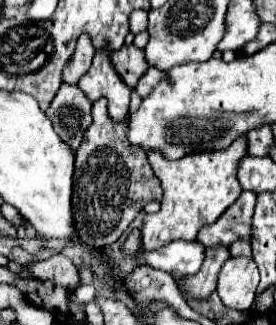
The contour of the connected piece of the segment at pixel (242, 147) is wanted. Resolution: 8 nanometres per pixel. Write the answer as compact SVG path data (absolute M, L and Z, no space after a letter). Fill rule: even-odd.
M238 137L228 149L212 153L194 153L178 161L164 159L158 151L148 153L154 175L160 179L164 197L158 213L146 215L142 225L142 245L146 251L168 245L172 241L192 241L198 237L198 231L206 225L212 225L242 193L238 183L238 163L246 155L246 137Z

